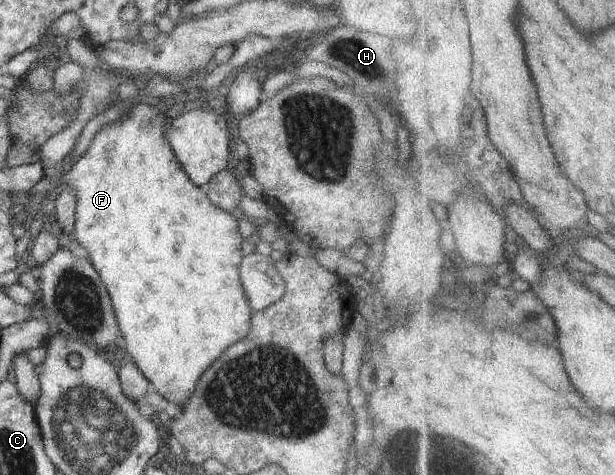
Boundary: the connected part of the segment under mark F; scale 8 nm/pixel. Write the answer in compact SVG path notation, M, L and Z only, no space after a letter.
M145 102L134 104L127 114L122 115L114 122L109 122L95 134L87 151L72 166L69 173L61 177L60 180L64 186L71 186L73 194L77 196L74 238L80 246L87 250L90 263L99 272L99 276L101 276L101 280L103 280L103 284L108 290L120 336L126 342L125 348L129 359L135 363L135 366L139 368L139 372L153 384L154 389L165 400L183 407L183 404L187 402L187 398L193 394L201 374L213 364L213 358L219 358L221 352L225 352L229 346L241 342L249 334L251 306L247 302L247 296L245 296L241 280L239 280L239 266L244 257L241 254L241 243L244 238L240 237L239 224L237 223L240 215L221 210L212 200L209 200L206 189L195 186L189 180L166 140L164 127L166 117L167 112L161 114L161 110L157 106L150 106Z

